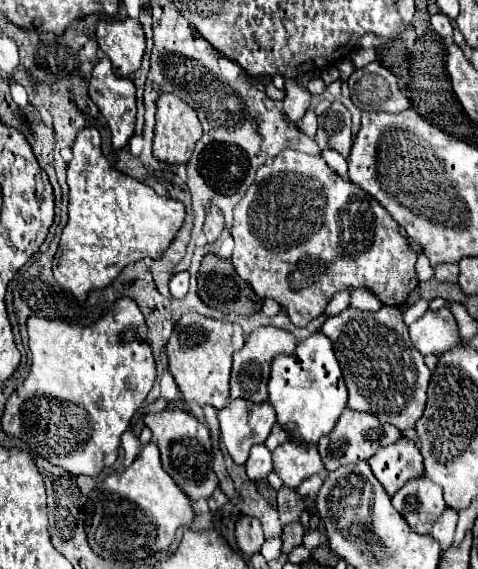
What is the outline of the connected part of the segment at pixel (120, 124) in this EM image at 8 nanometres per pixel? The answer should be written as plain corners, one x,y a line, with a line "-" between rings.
104,57
94,65
92,79
90,79
90,99
96,103
100,113
106,117
106,123
112,131
112,147
122,149
130,137
134,135
134,123
136,123
136,87
126,77
116,77
110,65
110,59

